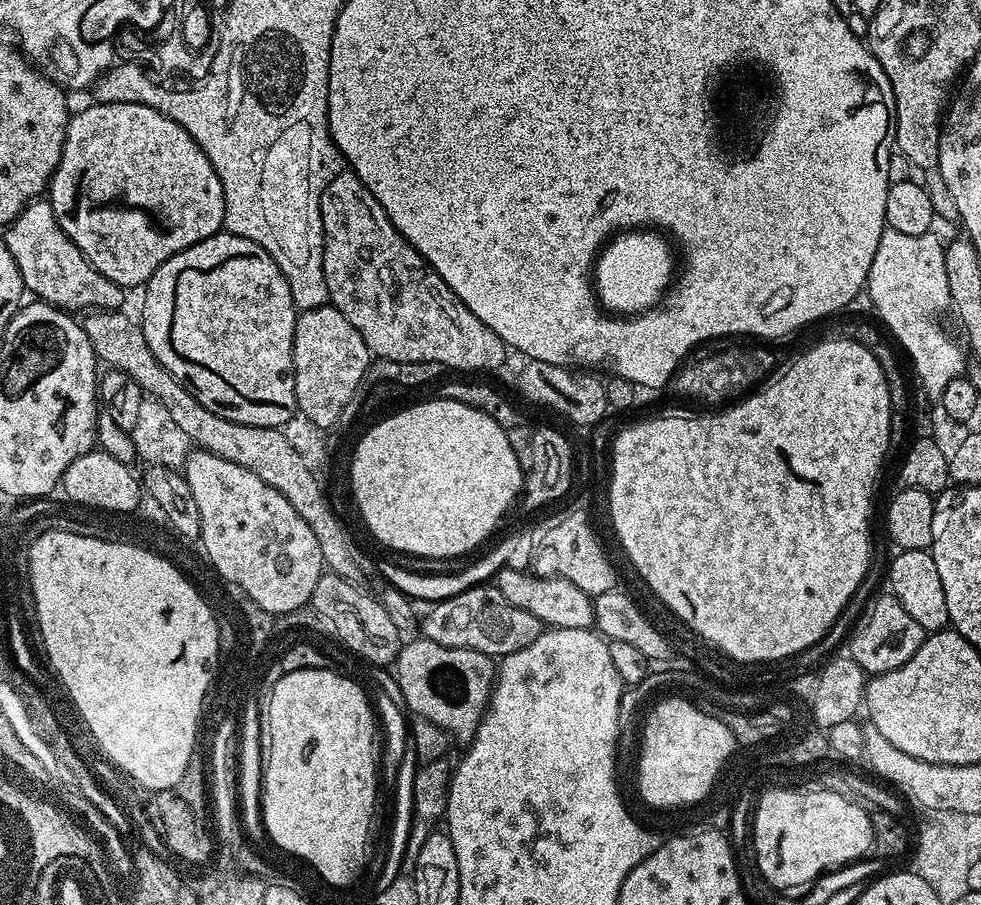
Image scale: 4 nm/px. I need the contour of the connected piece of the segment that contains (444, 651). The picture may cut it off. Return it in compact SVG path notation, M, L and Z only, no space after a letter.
M417 638L403 645L394 661L394 677L406 708L421 720L429 720L449 737L463 742L475 736L480 720L488 709L497 665L493 657L476 650L456 649Z

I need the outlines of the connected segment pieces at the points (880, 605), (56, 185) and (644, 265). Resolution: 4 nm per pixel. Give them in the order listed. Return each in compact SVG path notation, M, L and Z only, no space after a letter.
M884 590L881 596L876 596L869 604L863 605L860 615L856 617L856 622L850 629L846 648L849 648L847 651L850 657L865 674L879 674L898 670L906 662L910 662L924 639L924 628L918 626L918 622L914 622L910 614L906 614L902 602L898 602L898 598L892 595L891 591Z
M92 102L89 108L82 109L77 116L75 113L68 121L66 138L62 146L62 158L52 176L51 184L46 189L46 198L52 203L54 218L58 218L58 226L62 226L62 230L71 238L74 246L78 246L78 250L82 250L82 254L92 263L94 270L98 270L106 278L110 278L110 282L114 282L119 288L125 290L136 287L139 289L147 284L154 274L154 270L158 270L158 266L162 266L162 262L166 262L174 254L210 238L224 228L224 191L210 158L206 158L206 154L198 146L198 142L194 142L194 138L190 138L190 134L182 126L178 126L178 122L166 118L166 114L162 114L150 106L141 104Z
M625 230L605 243L602 251L597 255L594 265L594 291L601 309L627 318L630 316L638 316L641 312L649 312L651 308L657 307L665 299L666 293L673 283L674 272L672 276L673 245L667 239L664 241L663 238L665 239L656 230L648 230L645 232L640 230Z

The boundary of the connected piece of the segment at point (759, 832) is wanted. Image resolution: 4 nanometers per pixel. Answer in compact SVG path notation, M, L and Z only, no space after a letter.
M769 789L759 797L750 824L750 840L756 843L755 867L761 877L765 876L776 888L800 888L812 884L825 872L843 868L872 851L872 816L864 813L855 799L840 799L829 795L792 795L789 791Z

